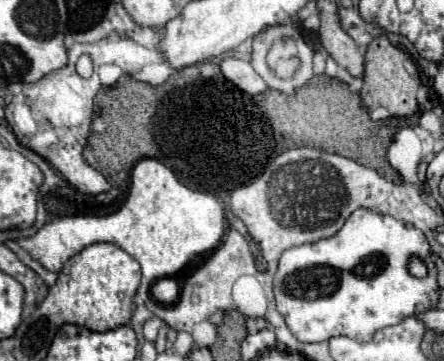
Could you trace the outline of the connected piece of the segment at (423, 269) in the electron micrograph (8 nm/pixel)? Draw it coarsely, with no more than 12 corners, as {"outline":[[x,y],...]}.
{"outline":[[411,257],[407,267],[413,277],[427,277],[425,261]]}

